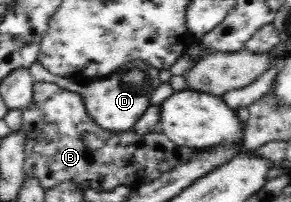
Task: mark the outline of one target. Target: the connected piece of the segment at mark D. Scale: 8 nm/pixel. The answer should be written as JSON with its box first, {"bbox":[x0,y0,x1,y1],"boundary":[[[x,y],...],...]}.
{"bbox":[28,61,162,134],"boundary":[[[38,61],[30,65],[28,71],[35,83],[55,83],[62,89],[77,93],[81,96],[87,114],[91,116],[91,121],[95,122],[99,129],[107,130],[113,134],[122,134],[131,130],[139,117],[145,113],[145,110],[150,106],[149,96],[162,83],[159,76],[160,70],[144,65],[143,62],[135,62],[133,66],[126,68],[126,70],[119,71],[101,82],[89,81],[86,83],[73,83],[70,78],[54,75],[45,70]]]}

